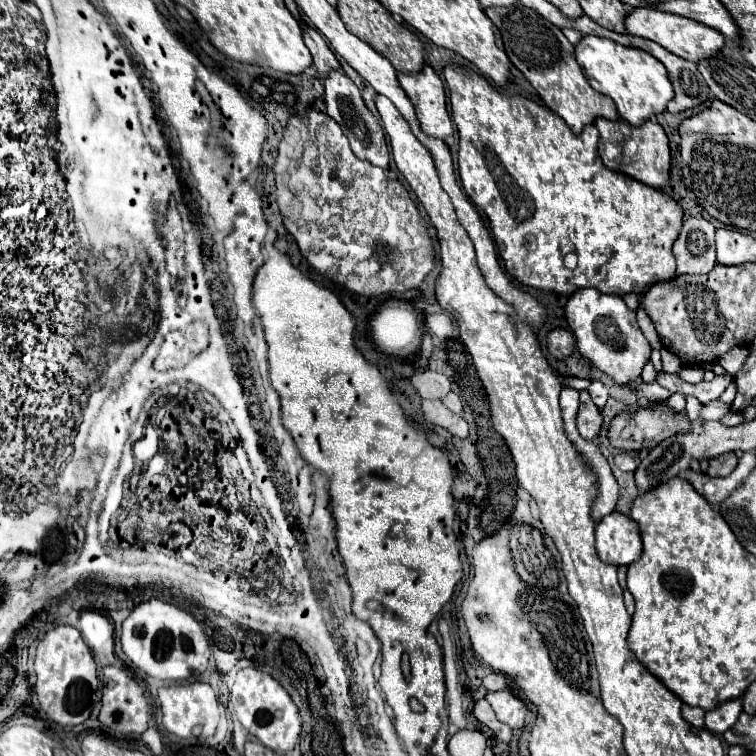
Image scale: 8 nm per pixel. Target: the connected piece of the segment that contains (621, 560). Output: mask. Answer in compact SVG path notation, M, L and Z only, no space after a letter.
M614 511L596 525L596 551L608 565L630 565L642 555L638 525L630 517Z

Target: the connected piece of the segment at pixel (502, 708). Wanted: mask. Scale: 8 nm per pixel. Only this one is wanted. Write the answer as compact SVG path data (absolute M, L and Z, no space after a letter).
M510 689L488 693L486 699L488 699L488 703L492 705L496 717L498 717L502 723L510 725L512 729L522 729L522 727L524 727L528 707L526 707L524 701L520 701L516 695L512 695Z

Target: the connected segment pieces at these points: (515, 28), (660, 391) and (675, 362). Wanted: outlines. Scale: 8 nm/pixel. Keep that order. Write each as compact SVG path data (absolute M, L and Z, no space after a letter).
M524 5L488 7L484 13L500 29L510 61L530 81L530 85L536 89L544 105L552 109L556 115L560 115L574 133L582 133L582 127L594 123L594 119L598 117L612 121L618 119L616 105L612 105L612 99L596 93L586 83L586 77L574 57L574 45L564 37L564 33L556 25L552 25L548 19L544 19L534 9L528 9Z
M642 383L642 387L636 391L640 405L654 405L654 403L664 403L672 395L668 389L660 387L658 383Z
M666 348L661 349L661 358L662 366L666 373L674 374L676 373L676 368L682 368L682 361L680 361L680 358Z

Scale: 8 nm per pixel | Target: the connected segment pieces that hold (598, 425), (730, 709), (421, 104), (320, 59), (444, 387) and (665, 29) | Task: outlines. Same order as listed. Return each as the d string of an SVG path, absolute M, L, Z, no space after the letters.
M580 391L580 411L578 411L578 431L584 439L594 439L602 429L602 413L592 403L588 391Z
M740 699L724 701L724 703L720 703L716 709L706 711L706 715L704 715L704 725L706 725L706 729L710 729L712 733L724 733L726 729L730 729L730 727L736 723L740 711L742 711Z
M426 63L424 69L420 73L398 73L398 81L402 85L402 89L406 91L406 95L410 97L410 101L414 103L416 115L422 123L424 133L432 135L432 137L440 137L446 139L452 135L452 121L446 109L446 93L444 93L444 85L440 81L440 77L436 75L436 71Z
M302 25L302 27L304 27L304 43L312 53L312 61L314 61L312 65L316 67L320 77L324 79L324 77L328 77L330 71L340 69L340 61L336 59L336 55L332 53L332 49L324 41L324 37L312 27L306 27L306 25Z
M430 369L414 373L410 381L422 399L444 399L446 393L450 391L448 377L436 373L436 371L430 371Z
M632 9L626 17L626 29L630 35L650 39L650 41L662 45L664 49L672 51L674 55L688 59L692 63L698 63L700 59L710 59L724 47L724 35L720 35L716 29L696 23L692 19L684 19L680 15L652 11L652 9Z

